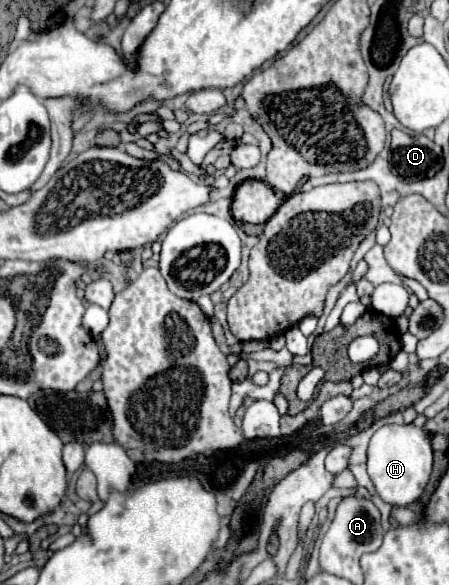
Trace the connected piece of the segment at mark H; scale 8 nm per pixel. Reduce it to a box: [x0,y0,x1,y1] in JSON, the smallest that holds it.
[367,424,433,506]

